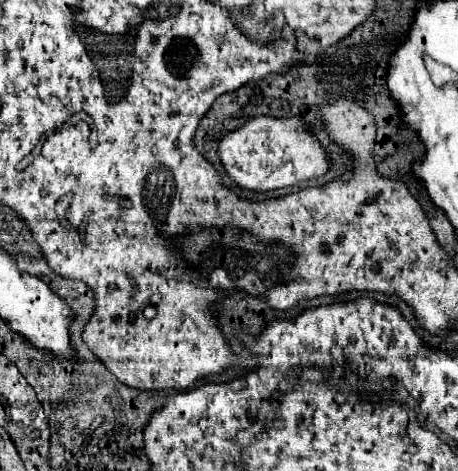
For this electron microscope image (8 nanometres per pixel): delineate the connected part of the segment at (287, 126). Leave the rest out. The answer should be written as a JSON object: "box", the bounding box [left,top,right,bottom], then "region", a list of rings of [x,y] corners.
{"box":[219,116,329,192],"region":[[[257,116],[241,128],[229,132],[219,142],[219,156],[227,174],[241,186],[253,192],[269,192],[275,188],[293,186],[301,180],[321,176],[329,168],[325,150],[317,144],[313,134],[303,126],[303,120]]]}

